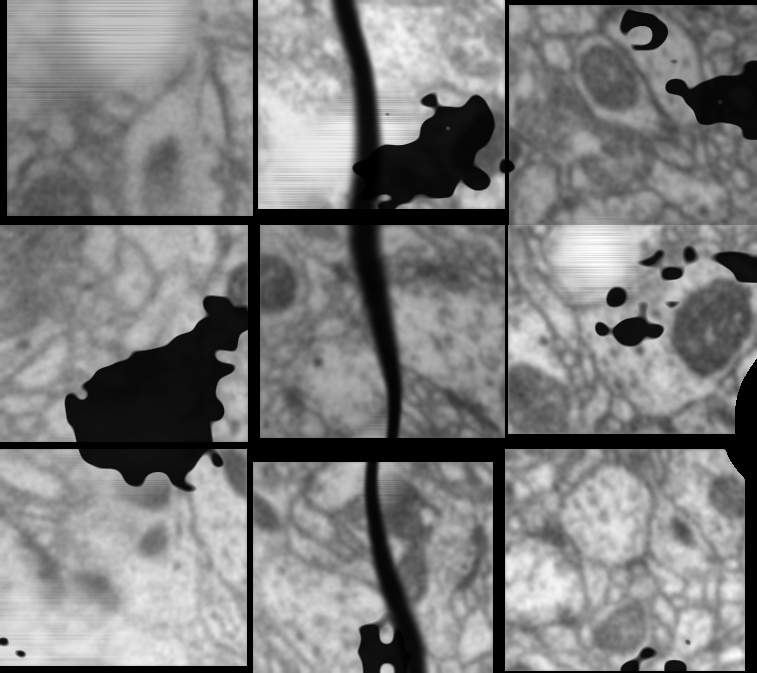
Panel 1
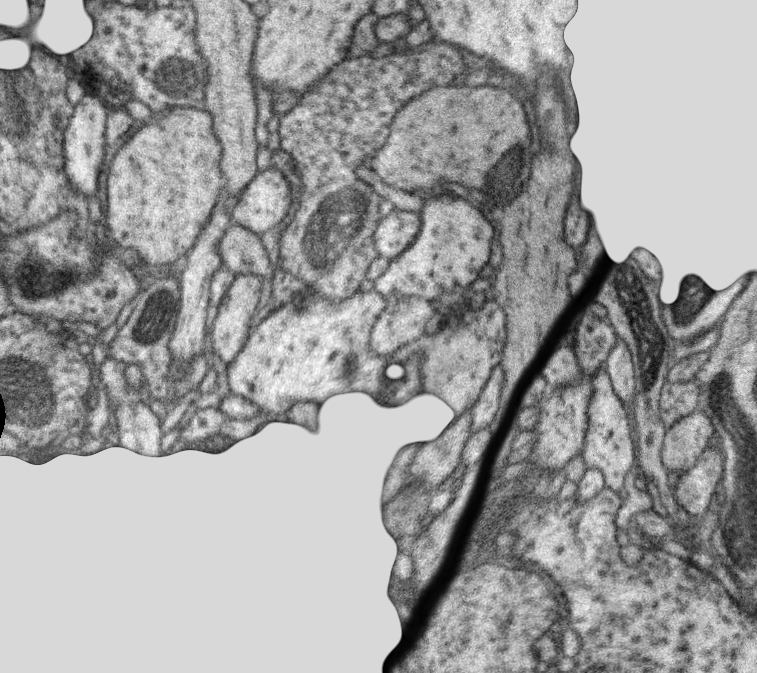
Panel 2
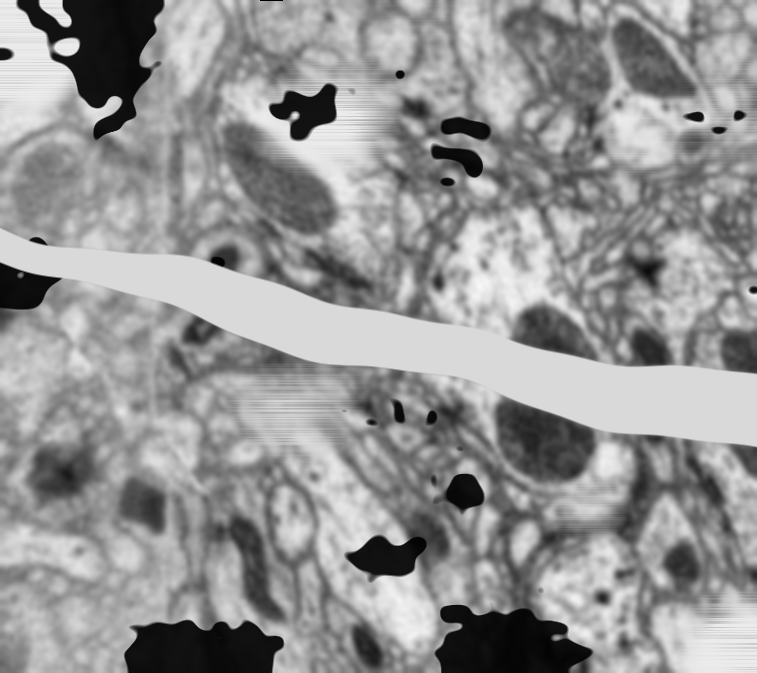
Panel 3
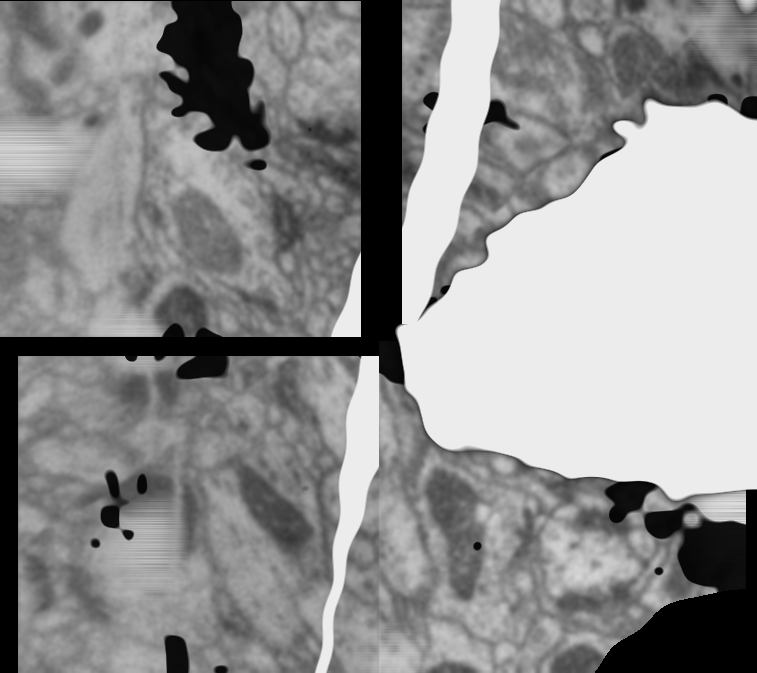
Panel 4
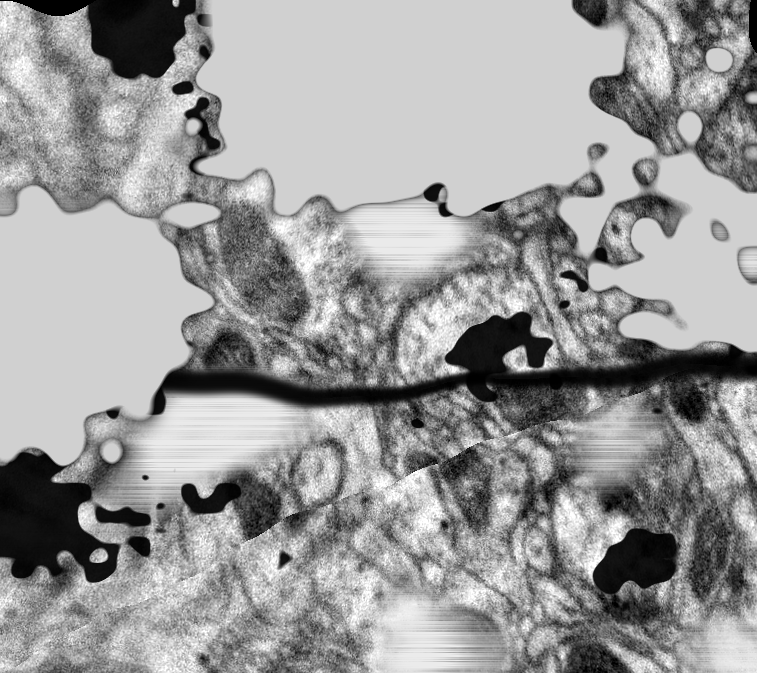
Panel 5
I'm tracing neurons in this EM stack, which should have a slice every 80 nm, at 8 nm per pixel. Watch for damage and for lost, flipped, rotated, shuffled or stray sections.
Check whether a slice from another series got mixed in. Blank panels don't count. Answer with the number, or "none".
2

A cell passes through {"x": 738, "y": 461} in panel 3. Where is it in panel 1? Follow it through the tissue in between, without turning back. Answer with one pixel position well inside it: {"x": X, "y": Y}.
{"x": 707, "y": 478}

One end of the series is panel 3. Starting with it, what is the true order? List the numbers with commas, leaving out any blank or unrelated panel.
3, 5, 4, 1

